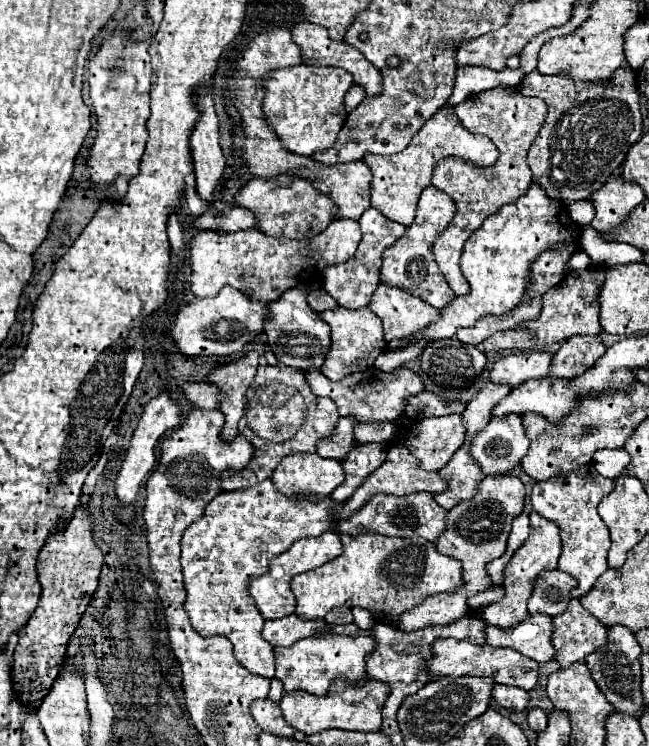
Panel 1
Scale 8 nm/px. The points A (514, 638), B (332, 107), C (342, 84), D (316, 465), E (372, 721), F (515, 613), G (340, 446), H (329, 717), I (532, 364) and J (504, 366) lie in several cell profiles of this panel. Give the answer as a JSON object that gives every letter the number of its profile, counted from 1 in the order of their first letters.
{"A":1,"B":2,"C":2,"D":3,"E":4,"F":5,"G":6,"H":4,"I":7,"J":7}

